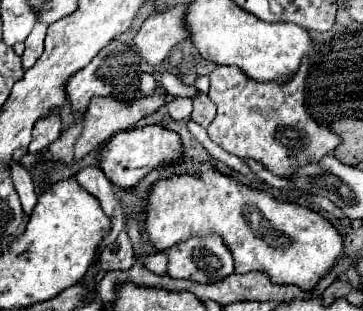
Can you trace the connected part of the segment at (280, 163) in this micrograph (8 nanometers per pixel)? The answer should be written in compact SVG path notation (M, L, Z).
M304 62L304 66L298 70L298 74L294 74L286 84L276 86L276 84L258 84L258 82L244 78L244 74L240 74L240 70L228 70L226 66L216 66L208 74L208 78L210 78L208 98L218 108L216 118L208 126L210 140L234 156L254 158L256 162L264 164L276 176L290 176L298 166L318 162L324 154L332 154L332 150L340 144L340 138L334 132L330 132L328 128L318 126L312 120L312 116L306 112L306 106L304 106L306 70L308 70L308 64Z

